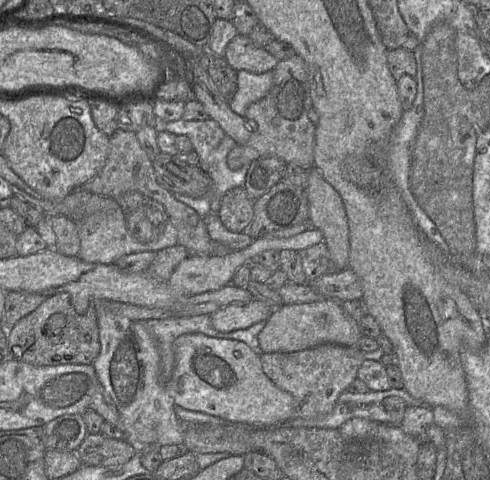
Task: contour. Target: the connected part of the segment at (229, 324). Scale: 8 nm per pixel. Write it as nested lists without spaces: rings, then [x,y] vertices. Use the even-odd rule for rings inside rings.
[[[253,299],[249,303],[233,303],[220,308],[210,315],[212,326],[219,332],[246,329],[262,320],[267,320],[275,311],[262,300]]]

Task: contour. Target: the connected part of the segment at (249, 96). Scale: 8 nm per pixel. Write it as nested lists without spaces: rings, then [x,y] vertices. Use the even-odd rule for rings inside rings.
[[[237,71],[237,91],[228,102],[236,114],[244,117],[250,104],[262,99],[273,85],[273,72]]]

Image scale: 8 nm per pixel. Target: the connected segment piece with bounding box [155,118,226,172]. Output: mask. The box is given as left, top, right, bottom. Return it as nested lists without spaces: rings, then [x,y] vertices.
[[[157,118],[155,128],[158,132],[167,131],[175,136],[187,136],[191,140],[194,150],[199,156],[199,166],[205,172],[208,171],[209,157],[226,137],[220,125],[210,118],[199,121],[179,119],[170,122],[165,122]]]

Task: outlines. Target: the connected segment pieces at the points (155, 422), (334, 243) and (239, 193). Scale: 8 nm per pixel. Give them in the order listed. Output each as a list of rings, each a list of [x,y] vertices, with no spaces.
[[[96,302],[96,314],[100,353],[92,365],[101,388],[117,408],[118,428],[123,432],[124,440],[135,448],[183,444],[187,424],[181,422],[176,416],[174,400],[161,377],[161,356],[158,343],[147,328],[145,320],[130,320],[110,311],[103,311],[103,305],[100,305],[100,302]]]
[[[313,167],[309,170],[306,194],[309,220],[323,233],[334,270],[346,269],[349,259],[349,228],[339,193]]]
[[[233,188],[220,200],[216,213],[231,232],[245,232],[254,218],[254,203],[243,188]]]

